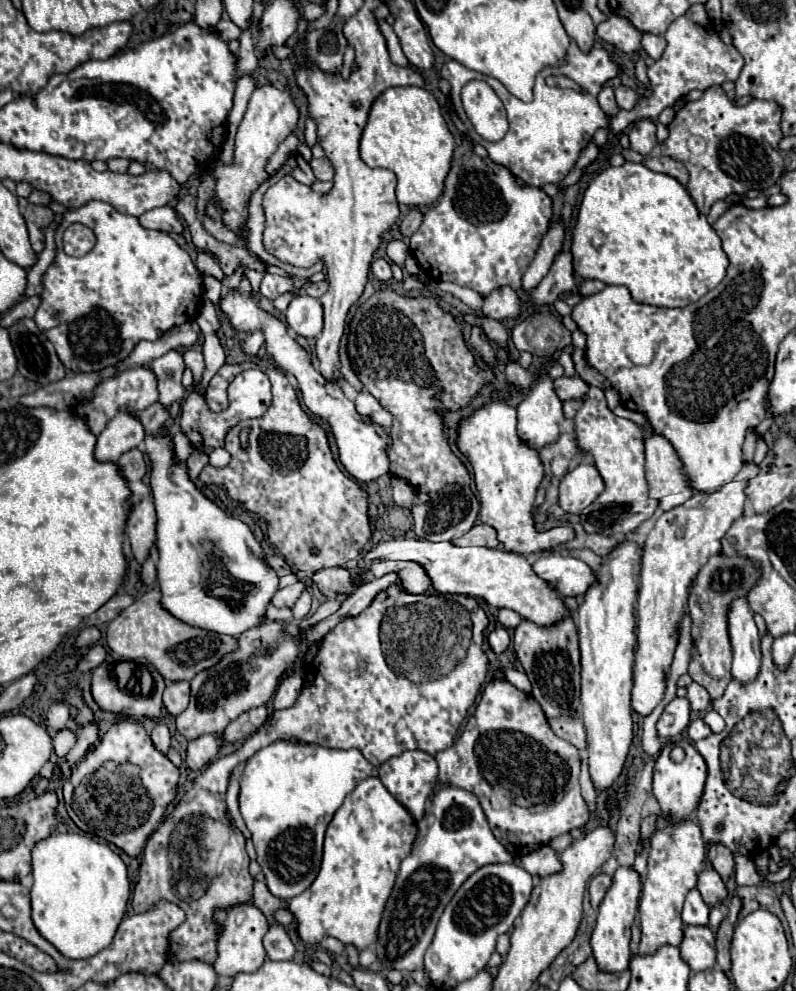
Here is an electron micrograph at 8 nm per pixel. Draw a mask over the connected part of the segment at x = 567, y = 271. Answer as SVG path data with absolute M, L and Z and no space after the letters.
M562 252L556 256L550 272L542 278L542 282L532 290L532 300L536 304L554 304L562 292L574 290L574 270L572 270L572 254Z

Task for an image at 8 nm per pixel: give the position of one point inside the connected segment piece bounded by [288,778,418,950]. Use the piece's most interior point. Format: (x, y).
(371, 832)

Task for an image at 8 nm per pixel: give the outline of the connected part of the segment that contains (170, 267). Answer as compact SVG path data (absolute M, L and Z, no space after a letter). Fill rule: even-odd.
M88 202L88 206L64 214L64 220L56 232L56 260L42 276L40 306L34 314L34 322L42 332L46 330L44 334L54 344L66 370L100 372L126 360L140 340L154 342L170 328L196 320L200 302L202 276L198 274L188 252L182 250L166 232L144 230L138 218L120 214L106 202ZM74 222L92 228L96 234L96 246L82 258L72 258L62 250L62 232ZM88 274L94 274L94 284L88 284Z

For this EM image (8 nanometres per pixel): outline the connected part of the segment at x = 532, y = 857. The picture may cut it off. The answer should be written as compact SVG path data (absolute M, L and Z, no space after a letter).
M542 846L540 850L522 856L522 858L520 858L520 864L522 864L530 874L538 874L538 876L556 874L556 870L560 870L558 854L556 854L552 848L548 848L548 846Z

